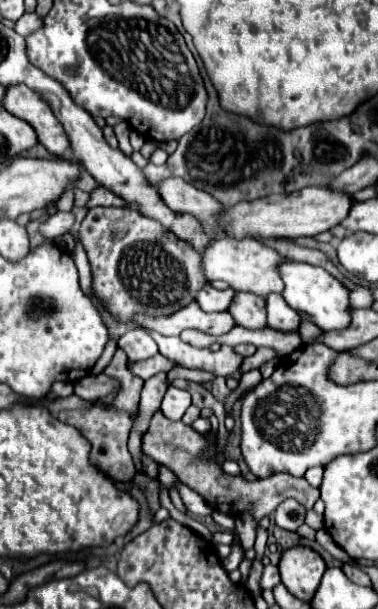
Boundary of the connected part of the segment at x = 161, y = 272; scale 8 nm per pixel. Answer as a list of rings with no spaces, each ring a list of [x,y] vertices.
[[[94,207],[82,221],[80,243],[88,255],[92,269],[92,289],[100,305],[112,315],[116,323],[134,321],[134,315],[166,317],[176,309],[186,307],[196,299],[196,293],[208,285],[202,273],[202,257],[188,243],[174,237],[158,221],[152,221],[130,207]]]

